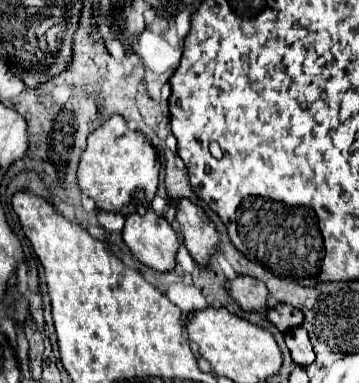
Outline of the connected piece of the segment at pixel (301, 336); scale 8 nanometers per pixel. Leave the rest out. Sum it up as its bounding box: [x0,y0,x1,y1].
[286,327,314,367]

